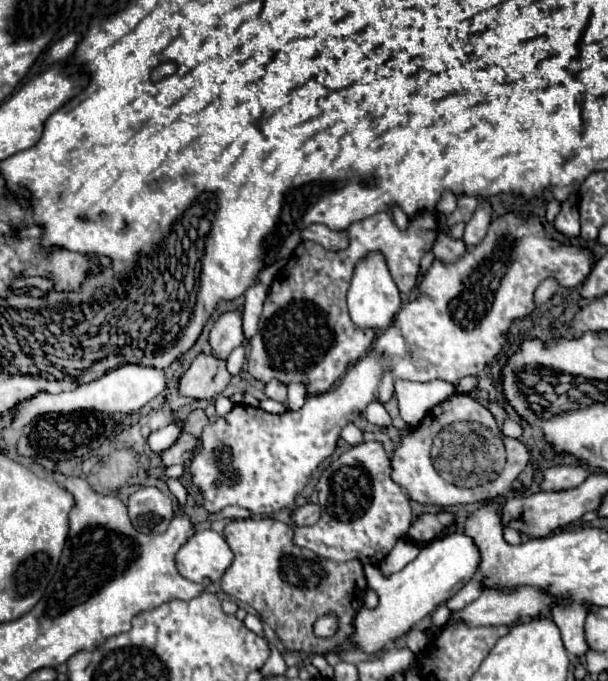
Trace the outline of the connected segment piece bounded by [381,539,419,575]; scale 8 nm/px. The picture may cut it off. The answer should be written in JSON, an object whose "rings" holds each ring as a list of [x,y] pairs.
{"rings":[[[399,539],[397,545],[391,549],[391,553],[381,563],[383,575],[401,571],[407,563],[411,563],[417,557],[417,553],[419,553],[419,547],[411,539]]]}

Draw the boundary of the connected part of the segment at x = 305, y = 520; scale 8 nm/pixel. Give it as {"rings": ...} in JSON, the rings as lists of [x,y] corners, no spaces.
{"rings":[[[305,503],[301,507],[295,507],[291,511],[291,519],[295,521],[295,525],[311,525],[313,521],[319,519],[319,507],[315,503]]]}

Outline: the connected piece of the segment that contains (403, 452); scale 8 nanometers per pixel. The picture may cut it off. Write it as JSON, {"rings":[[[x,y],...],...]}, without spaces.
{"rings":[[[455,393],[451,395],[449,399],[445,399],[443,403],[439,403],[437,407],[433,407],[433,413],[429,413],[423,423],[415,429],[411,429],[403,439],[401,443],[395,445],[393,449],[393,455],[391,455],[391,465],[393,465],[393,475],[391,479],[401,485],[403,489],[407,489],[409,497],[413,501],[419,501],[419,503],[425,503],[425,505],[465,505],[465,503],[475,503],[475,501],[487,501],[487,499],[495,499],[495,497],[505,497],[511,493],[511,485],[513,481],[519,477],[519,473],[529,465],[529,449],[517,441],[517,439],[507,439],[505,447],[507,447],[507,465],[503,469],[503,473],[491,481],[491,483],[485,483],[481,487],[473,487],[473,489],[461,489],[461,487],[455,487],[447,481],[441,479],[441,475],[435,471],[433,463],[431,463],[431,443],[433,443],[433,437],[441,431],[441,427],[449,425],[449,423],[455,423],[455,421],[467,421],[467,405],[473,403],[477,405],[475,399],[471,399],[469,395],[463,395],[463,393]]]}

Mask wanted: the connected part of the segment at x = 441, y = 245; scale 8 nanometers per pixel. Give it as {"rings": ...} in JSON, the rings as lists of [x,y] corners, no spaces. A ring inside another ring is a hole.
{"rings":[[[441,233],[433,245],[433,253],[441,261],[455,261],[455,257],[461,257],[463,251],[465,251],[463,239],[451,239],[451,237],[445,237]]]}

